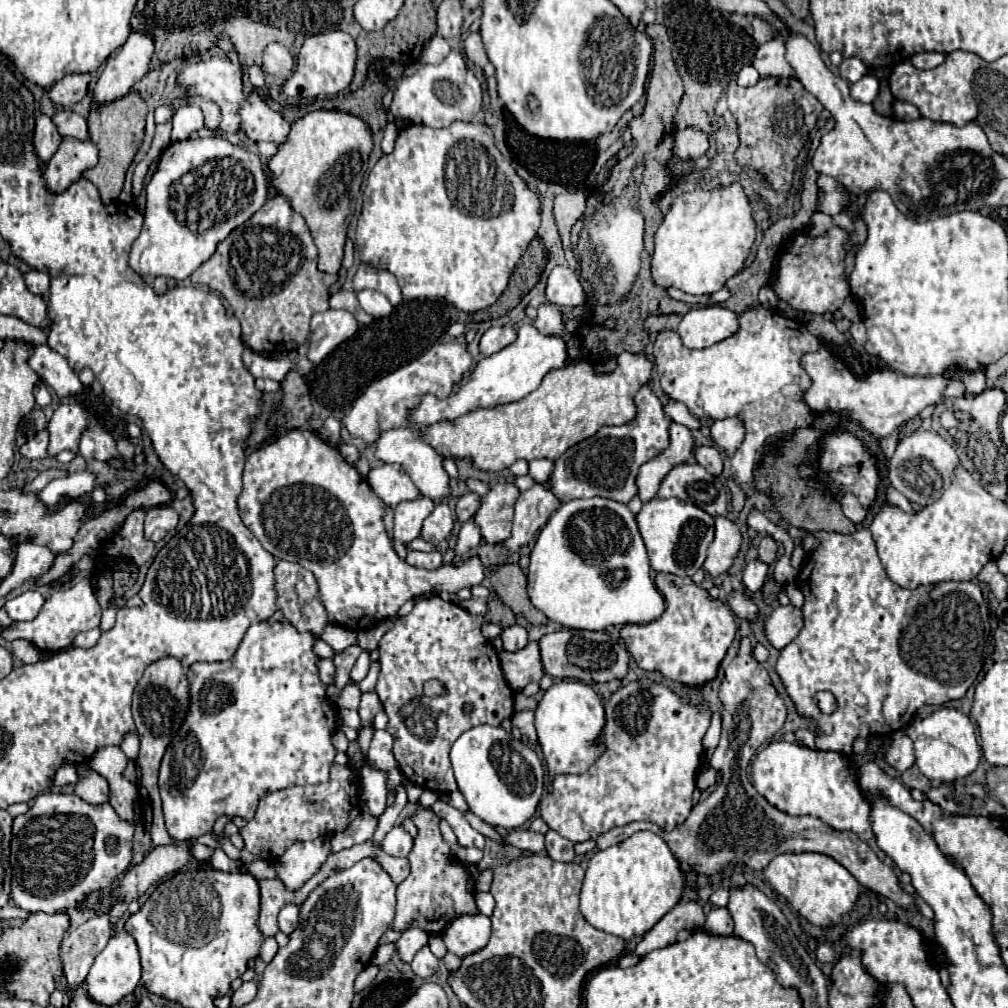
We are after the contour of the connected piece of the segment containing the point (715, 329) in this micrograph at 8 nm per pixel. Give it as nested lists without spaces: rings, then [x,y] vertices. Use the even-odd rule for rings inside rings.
[[[720,305],[692,309],[680,321],[678,335],[688,349],[704,349],[738,331],[738,313]]]

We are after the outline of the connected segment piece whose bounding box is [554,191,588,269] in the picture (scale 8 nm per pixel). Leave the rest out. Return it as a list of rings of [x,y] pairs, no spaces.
[[[574,191],[574,193],[564,193],[564,195],[558,195],[554,199],[554,215],[556,215],[556,221],[558,221],[558,231],[560,231],[560,237],[562,237],[562,243],[564,243],[564,253],[566,253],[566,261],[572,269],[576,269],[576,257],[572,253],[572,243],[570,243],[570,231],[572,231],[572,225],[582,219],[582,213],[586,209],[586,199],[588,195],[584,191]]]

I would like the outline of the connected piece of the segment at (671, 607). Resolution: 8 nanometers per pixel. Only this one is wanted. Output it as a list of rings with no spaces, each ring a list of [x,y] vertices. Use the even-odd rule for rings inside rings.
[[[658,573],[656,587],[666,601],[666,609],[658,619],[646,623],[646,625],[624,625],[622,627],[620,637],[626,641],[628,651],[632,653],[636,663],[646,671],[660,671],[664,677],[674,679],[674,681],[684,681],[686,685],[702,685],[702,683],[710,681],[716,675],[718,665],[724,659],[724,655],[736,635],[734,617],[732,617],[728,605],[724,605],[720,599],[712,599],[708,595],[708,591],[702,589],[700,585],[696,585],[690,577]]]

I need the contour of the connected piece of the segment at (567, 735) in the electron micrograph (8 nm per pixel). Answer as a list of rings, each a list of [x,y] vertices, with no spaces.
[[[556,681],[544,691],[534,713],[538,745],[544,753],[550,777],[558,773],[584,773],[588,765],[600,757],[596,739],[604,727],[604,707],[602,699],[590,685],[584,685],[582,681]]]

